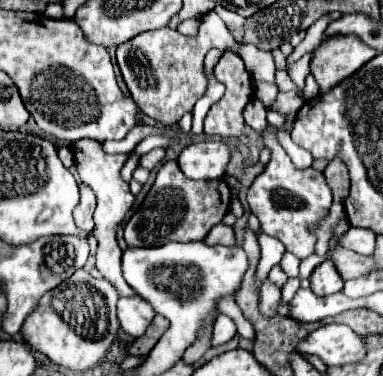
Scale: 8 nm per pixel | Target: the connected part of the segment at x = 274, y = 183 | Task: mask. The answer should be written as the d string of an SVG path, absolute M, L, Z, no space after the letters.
M272 126L264 134L264 144L266 144L266 148L272 150L272 158L266 164L264 172L258 174L256 180L248 188L248 192L246 192L248 206L250 206L252 214L260 220L260 230L264 234L278 238L286 246L288 252L292 252L294 256L304 260L316 252L314 226L318 226L328 216L330 204L332 204L332 192L330 192L322 172L318 172L314 168L298 170L292 164L290 156L284 152L284 148L272 138Z

